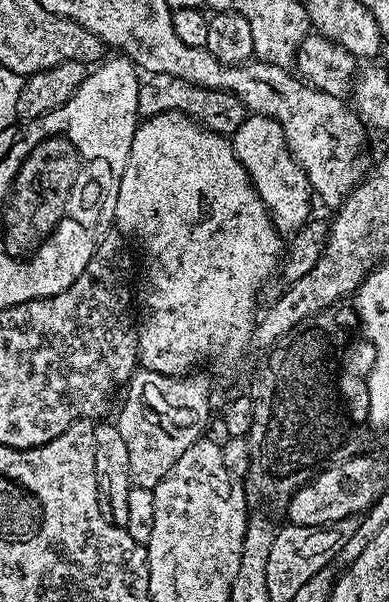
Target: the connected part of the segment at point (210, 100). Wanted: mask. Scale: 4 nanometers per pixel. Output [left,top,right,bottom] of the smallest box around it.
[138,74,247,134]

